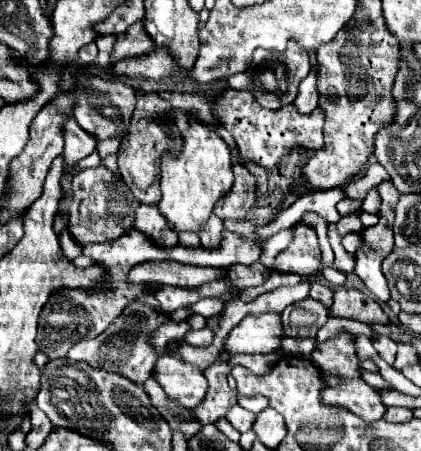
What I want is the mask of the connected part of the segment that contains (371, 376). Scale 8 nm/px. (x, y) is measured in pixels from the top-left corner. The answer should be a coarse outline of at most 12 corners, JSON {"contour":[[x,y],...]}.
{"contour":[[360,371],[362,379],[376,389],[392,389],[380,373]]}

